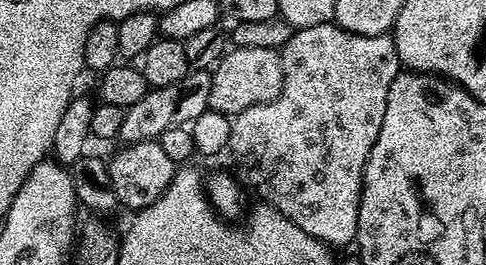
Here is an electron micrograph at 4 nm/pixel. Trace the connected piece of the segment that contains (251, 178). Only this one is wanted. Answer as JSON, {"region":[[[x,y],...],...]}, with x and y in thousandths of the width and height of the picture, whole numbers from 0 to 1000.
{"region":[[[687,79],[652,91],[644,106],[607,113],[599,143],[580,181],[582,211],[582,328],[562,377],[545,392],[529,392],[521,408],[504,408],[504,423],[475,445],[475,494],[467,566],[484,592],[481,638],[510,721],[527,717],[539,758],[570,800],[578,800],[619,875],[636,875],[652,906],[660,906],[683,936],[724,925],[735,875],[735,815],[739,811],[739,743],[747,721],[747,638],[759,604],[759,574],[767,574],[767,543],[776,543],[776,513],[784,498],[784,453],[792,453],[792,392],[800,377],[800,317],[825,275],[825,238],[817,211],[811,140],[802,125],[776,136],[735,136],[726,121],[706,113]]]}

